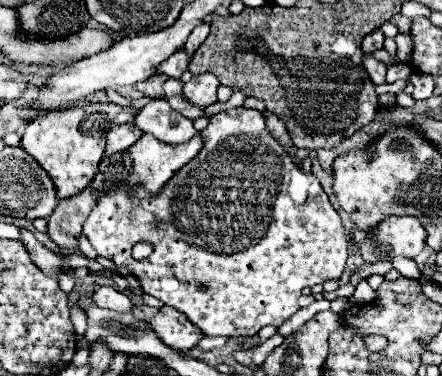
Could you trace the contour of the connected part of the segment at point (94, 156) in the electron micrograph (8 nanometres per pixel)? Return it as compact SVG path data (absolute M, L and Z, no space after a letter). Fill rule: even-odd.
M142 98L132 102L131 108L127 109L115 103L90 103L85 106L74 106L66 110L50 110L38 118L34 118L24 136L22 136L22 148L38 160L42 168L50 174L58 198L68 198L78 192L82 192L90 180L94 178L98 164L104 154L106 146L106 132L112 124L133 123L135 114L141 110L151 98ZM86 118L86 132L82 132L82 122Z

